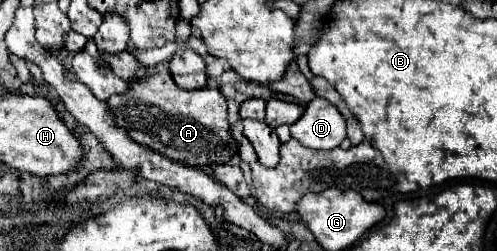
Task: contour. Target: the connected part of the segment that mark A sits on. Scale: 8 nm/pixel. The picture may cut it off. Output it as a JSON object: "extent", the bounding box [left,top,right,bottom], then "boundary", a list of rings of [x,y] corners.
{"extent":[107,63,239,169],"boundary":[[[163,63],[155,69],[143,69],[137,73],[137,81],[131,81],[129,85],[131,89],[125,95],[111,97],[107,105],[115,111],[117,125],[125,127],[141,145],[197,169],[227,165],[237,155],[239,143],[231,135],[227,101],[219,89],[181,89]]]}

